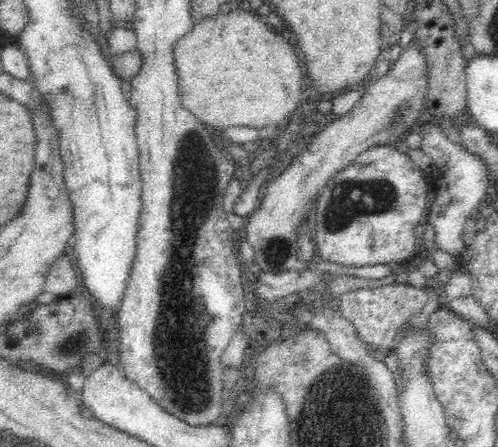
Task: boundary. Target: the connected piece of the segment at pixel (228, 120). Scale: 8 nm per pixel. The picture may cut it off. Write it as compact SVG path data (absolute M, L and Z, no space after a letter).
M246 6L208 16L195 23L192 30L177 43L174 63L183 106L217 132L230 126L251 126L258 130L270 125L282 128L287 118L298 110L302 100L307 100L306 82L302 82L302 68L298 66L294 46L288 44L280 31L271 28L256 11Z

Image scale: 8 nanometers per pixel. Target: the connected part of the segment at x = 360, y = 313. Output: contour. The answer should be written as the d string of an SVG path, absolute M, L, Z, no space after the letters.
M386 284L380 288L362 288L348 291L340 297L339 310L342 317L356 329L358 336L372 350L388 351L393 346L394 336L401 327L418 317L428 302L426 290L407 284Z

